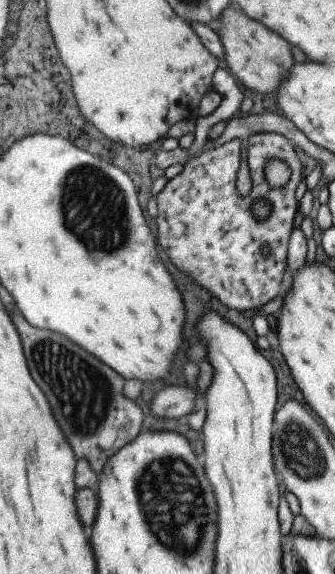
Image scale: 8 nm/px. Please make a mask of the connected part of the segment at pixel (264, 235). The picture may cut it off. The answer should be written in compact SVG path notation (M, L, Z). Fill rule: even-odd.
M253 133L246 139L232 138L218 147L204 150L183 164L182 171L169 179L166 187L157 193L158 216L155 218L158 247L171 268L186 272L196 283L216 295L224 305L238 310L259 308L283 293L282 276L286 271L287 249L290 236L295 230L294 215L299 207L294 193L303 179L303 163L296 153L295 145L279 133ZM273 157L287 163L291 171L290 179L277 188L267 182L265 174L267 161ZM242 163L248 165L252 181L249 193L244 196L239 195L236 188L236 177ZM261 197L272 204L272 211L266 219L257 219L251 213L251 205ZM264 245L269 247L269 254L262 252Z

